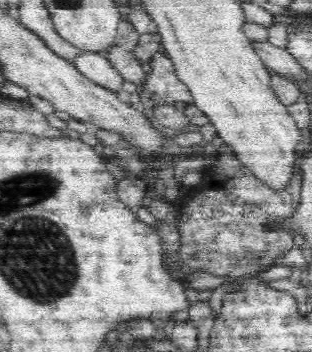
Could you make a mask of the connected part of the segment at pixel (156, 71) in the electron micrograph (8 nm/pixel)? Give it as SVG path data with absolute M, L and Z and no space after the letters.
M162 50L155 51L151 57L151 76L146 76L145 88L140 93L144 108L155 108L159 105L173 105L181 101L193 103L190 90L176 75L173 61Z

